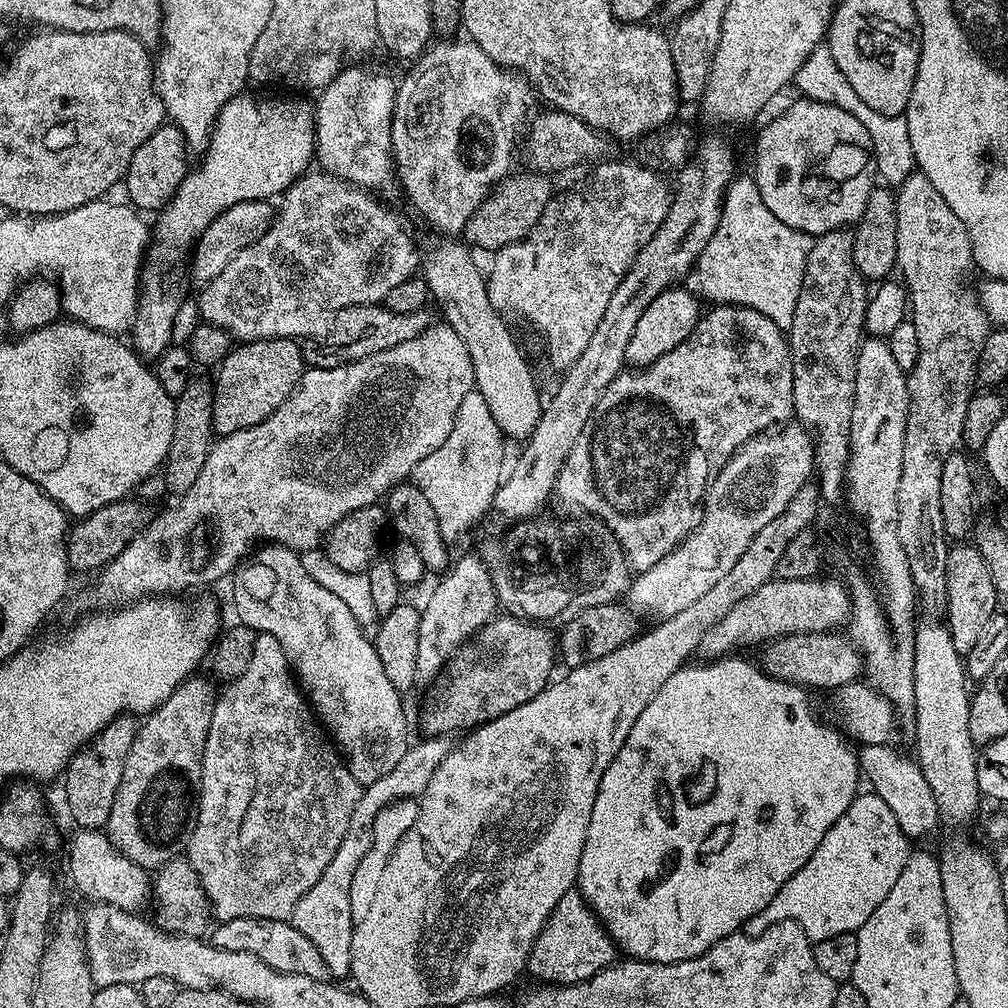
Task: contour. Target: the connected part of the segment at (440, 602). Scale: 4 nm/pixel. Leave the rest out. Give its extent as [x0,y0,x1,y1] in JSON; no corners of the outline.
[418,556,498,681]

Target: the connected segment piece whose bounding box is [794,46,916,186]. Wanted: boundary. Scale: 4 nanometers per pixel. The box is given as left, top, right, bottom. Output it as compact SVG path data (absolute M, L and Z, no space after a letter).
M826 46L815 48L806 58L806 62L802 62L794 84L795 87L800 87L799 95L803 99L833 104L854 114L854 118L858 118L858 122L862 122L862 126L866 126L866 130L870 130L872 157L876 159L876 171L879 179L888 186L898 186L902 182L906 182L906 178L916 168L914 146L910 146L907 119L904 116L887 116L878 114L878 110L870 110L870 106L866 106L866 102L862 102L862 98L858 98L858 94L854 94L850 82L846 82L846 74L842 74L842 70L838 70L838 62L834 62L834 54L830 54L830 50Z

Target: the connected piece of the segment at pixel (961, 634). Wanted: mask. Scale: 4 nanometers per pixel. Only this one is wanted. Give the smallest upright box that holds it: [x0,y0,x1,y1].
[946,542,998,657]

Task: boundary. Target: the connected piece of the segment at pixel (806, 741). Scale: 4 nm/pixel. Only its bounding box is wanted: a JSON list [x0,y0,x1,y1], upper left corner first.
[575,654,862,964]

